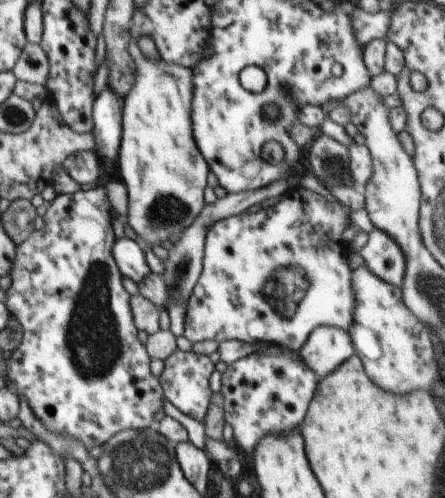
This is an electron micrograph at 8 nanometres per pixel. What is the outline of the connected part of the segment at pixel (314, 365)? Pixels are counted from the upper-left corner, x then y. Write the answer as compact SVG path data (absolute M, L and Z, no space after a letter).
M336 327L315 328L298 354L318 378L327 377L355 353L351 336Z

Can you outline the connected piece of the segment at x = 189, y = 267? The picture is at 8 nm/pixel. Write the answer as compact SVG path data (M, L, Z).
M306 171L304 174L288 173L288 176L281 178L272 184L257 188L256 190L243 193L227 193L224 198L217 199L214 204L205 204L205 207L201 210L195 220L186 230L183 230L182 238L176 242L176 246L174 246L172 250L169 250L170 256L168 256L168 260L164 261L166 271L162 276L164 277L166 284L169 286L169 304L179 303L190 298L193 288L196 286L197 280L200 278L203 269L205 240L208 229L212 228L212 226L214 226L220 219L244 213L244 211L248 210L253 204L260 205L264 200L268 200L268 198L278 198L280 195L291 192L291 186L289 185L290 176L299 176L299 189L308 188L308 190L312 190L312 192L316 192L316 194L324 195L328 200L338 201L333 198L331 191L322 184L313 172Z

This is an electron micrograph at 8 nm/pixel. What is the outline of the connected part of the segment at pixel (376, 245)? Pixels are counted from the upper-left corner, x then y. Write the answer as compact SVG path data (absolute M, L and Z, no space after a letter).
M380 229L370 232L368 243L359 252L365 265L381 279L401 287L405 273L405 256L400 245Z

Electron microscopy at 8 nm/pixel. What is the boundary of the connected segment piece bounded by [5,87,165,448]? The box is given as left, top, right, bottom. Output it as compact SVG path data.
M110 87L105 88L95 100L92 110L93 130L97 148L95 151L101 158L103 164L104 175L100 180L98 186L94 189L83 190L73 194L58 194L56 198L47 204L47 211L44 216L44 227L39 231L35 230L22 244L17 245L17 251L13 267L10 272L12 279L12 286L7 290L7 300L5 305L16 320L20 322L24 330L22 342L20 346L12 353L12 357L7 360L7 373L10 383L7 383L8 388L12 388L18 394L25 396L30 403L31 409L41 418L43 425L58 434L74 437L78 441L82 441L84 446L92 448L94 446L102 445L109 441L111 437L119 432L134 429L142 430L155 426L158 421L155 420L156 412L163 409L164 402L162 398L165 397L159 377L152 374L151 358L147 353L146 347L140 343L138 339L138 329L135 325L133 314L131 313L130 299L131 295L126 291L122 285L123 274L116 264L113 257L113 246L117 241L114 236L113 218L110 216L111 205L108 201L107 190L104 184L107 180L106 174L112 164L115 164L116 157L119 155L121 140L122 140L122 106L124 106L125 98L114 92Z

